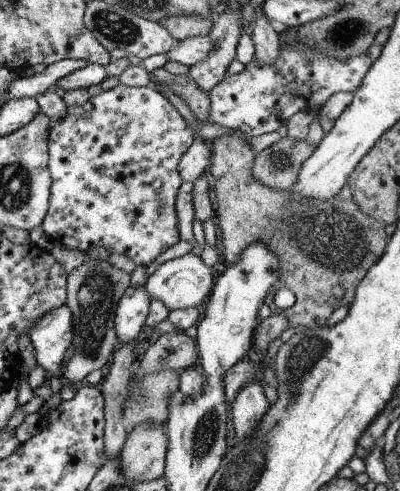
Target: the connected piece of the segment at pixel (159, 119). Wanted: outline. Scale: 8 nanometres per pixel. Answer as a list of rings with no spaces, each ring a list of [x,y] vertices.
[[[122,81],[114,88],[102,91],[100,94],[89,97],[81,105],[67,107],[66,114],[57,123],[51,124],[47,140],[47,150],[49,157],[47,160],[48,172],[51,178],[49,186],[48,208],[44,215],[40,228],[44,234],[54,243],[71,249],[81,249],[86,255],[87,250],[95,246],[102,246],[109,252],[126,255],[135,266],[148,266],[158,254],[164,252],[168,247],[176,244],[180,240],[178,221],[175,211],[176,191],[181,185],[177,167],[178,161],[186,149],[195,139],[192,130],[186,126],[186,122],[180,117],[180,114],[174,109],[174,106],[162,96],[162,93],[148,84],[145,87],[130,87],[124,85]]]

